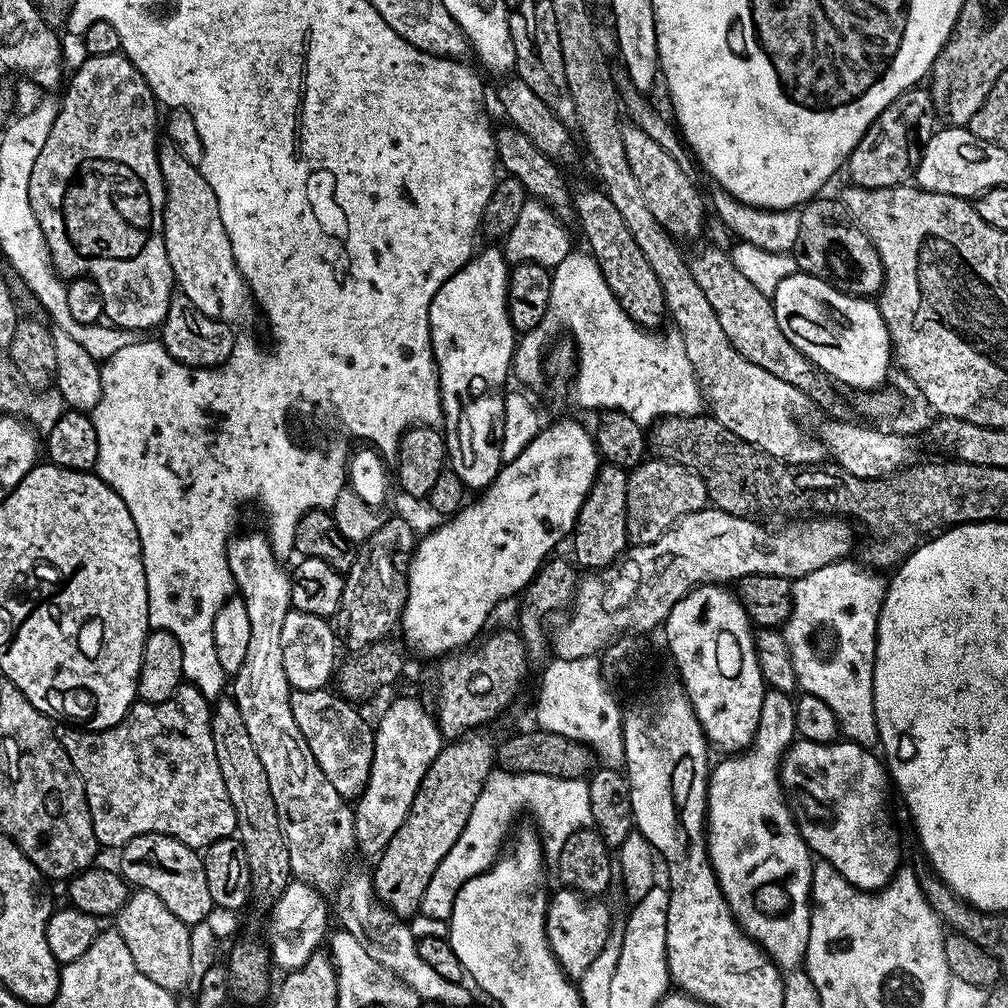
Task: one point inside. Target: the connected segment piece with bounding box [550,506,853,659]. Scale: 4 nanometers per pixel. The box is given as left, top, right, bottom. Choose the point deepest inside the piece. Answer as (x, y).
(638, 590)

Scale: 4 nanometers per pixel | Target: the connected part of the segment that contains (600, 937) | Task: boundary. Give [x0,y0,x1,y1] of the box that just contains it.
[545,890,614,982]

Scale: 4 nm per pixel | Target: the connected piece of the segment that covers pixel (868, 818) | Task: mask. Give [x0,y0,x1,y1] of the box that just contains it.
[778,739,902,892]

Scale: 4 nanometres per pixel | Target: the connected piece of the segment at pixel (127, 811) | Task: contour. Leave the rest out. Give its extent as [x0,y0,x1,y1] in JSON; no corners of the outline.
[58,682,236,850]

